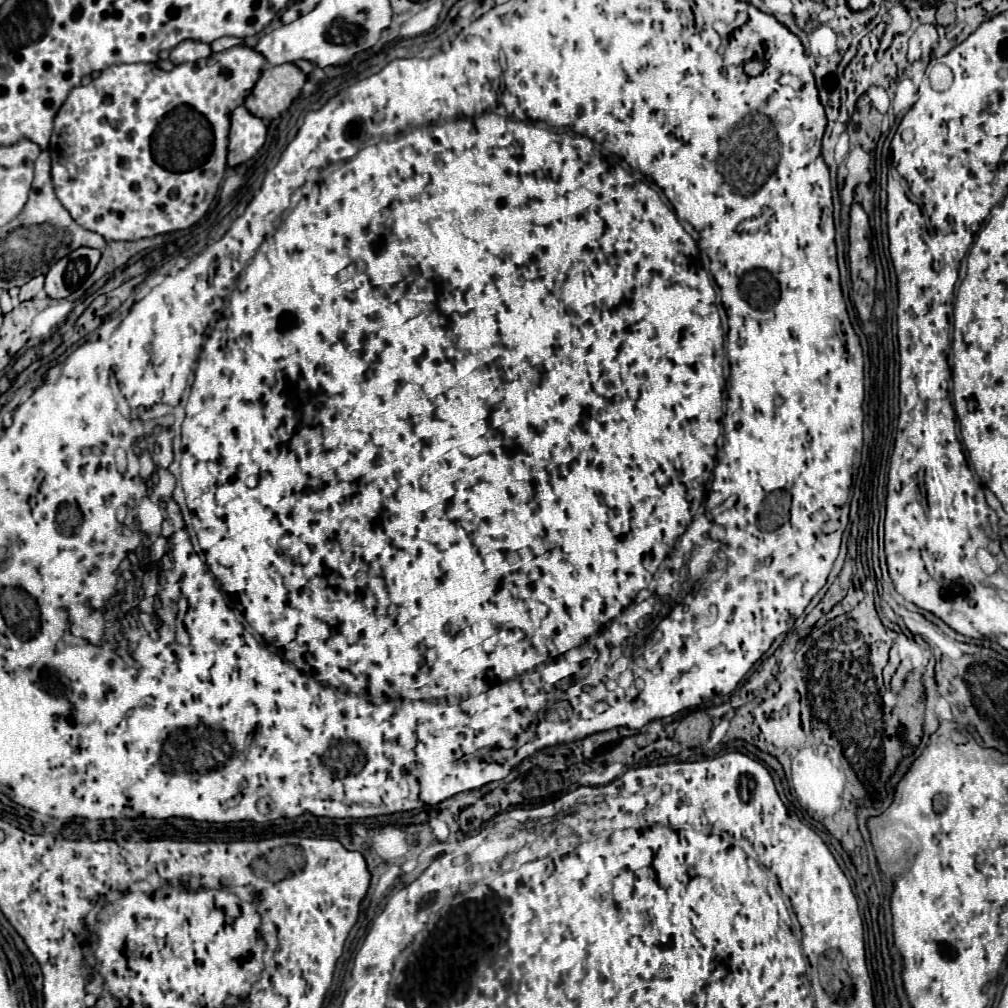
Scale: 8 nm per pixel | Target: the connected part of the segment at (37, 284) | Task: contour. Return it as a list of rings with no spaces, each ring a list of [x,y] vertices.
[[[35,276],[27,284],[23,284],[21,292],[19,292],[19,300],[31,300],[31,298],[35,298],[43,290],[43,280],[45,280],[45,276]]]

